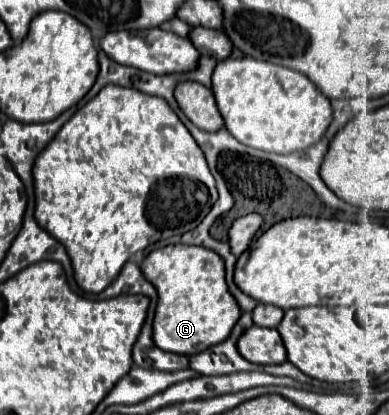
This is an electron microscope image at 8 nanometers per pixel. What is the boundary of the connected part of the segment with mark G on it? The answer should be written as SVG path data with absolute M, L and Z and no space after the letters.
M188 244L158 248L144 258L142 272L154 282L160 296L154 318L154 344L162 350L194 356L226 340L242 316L226 284L224 260L210 248Z

